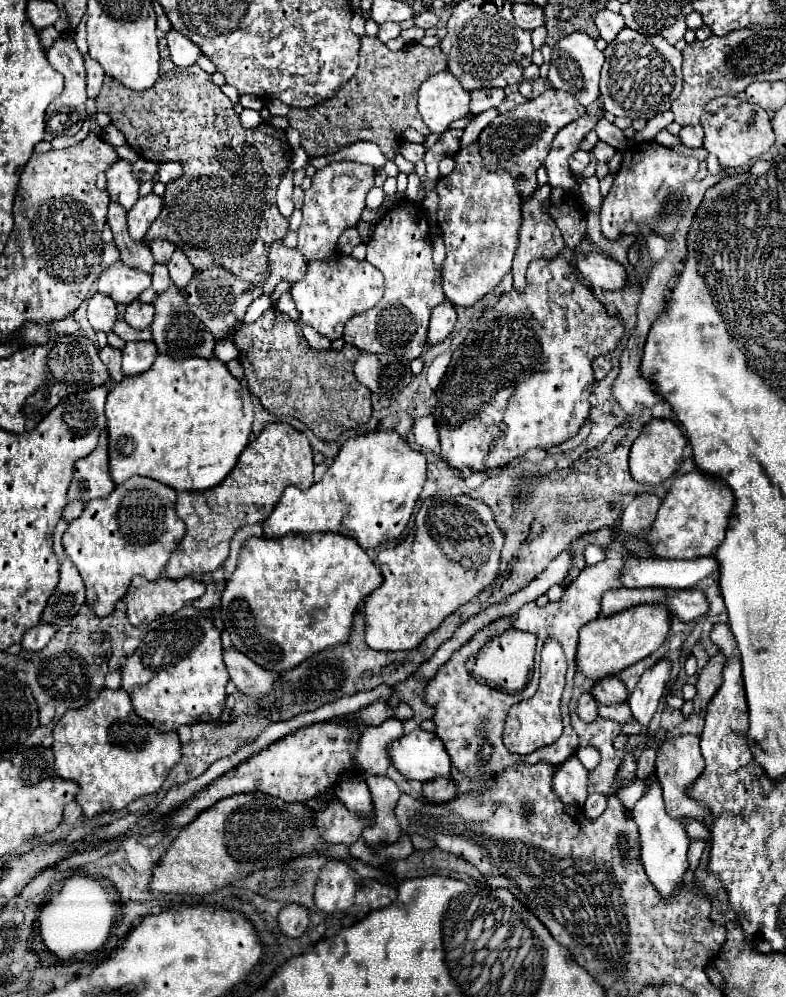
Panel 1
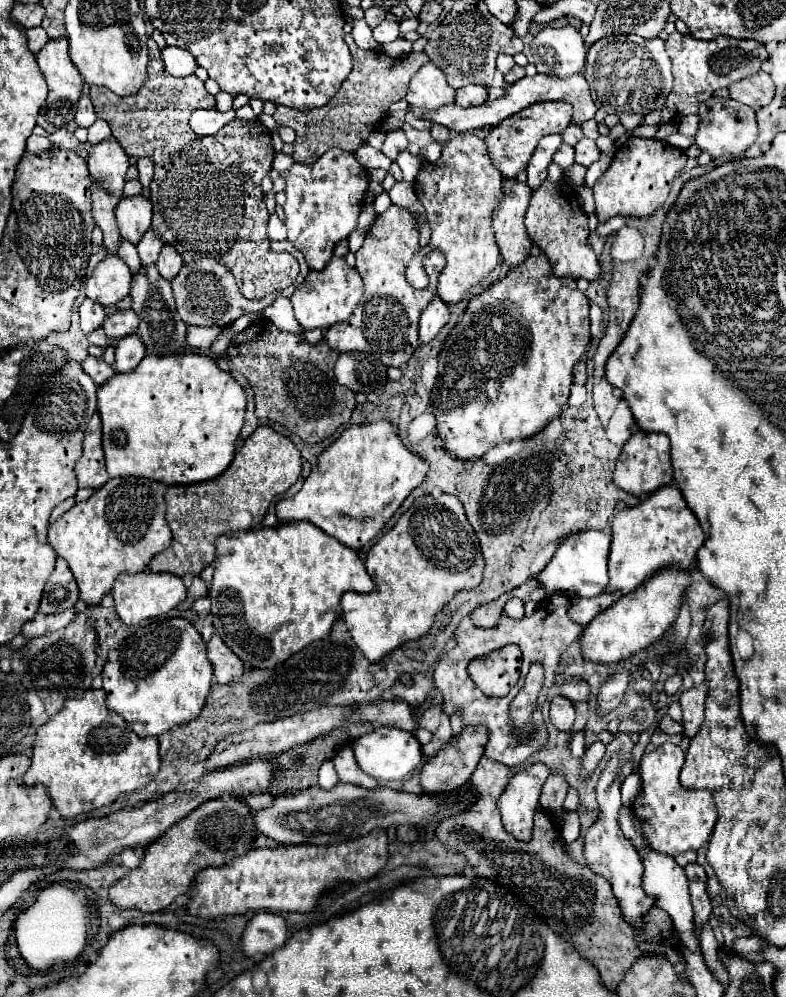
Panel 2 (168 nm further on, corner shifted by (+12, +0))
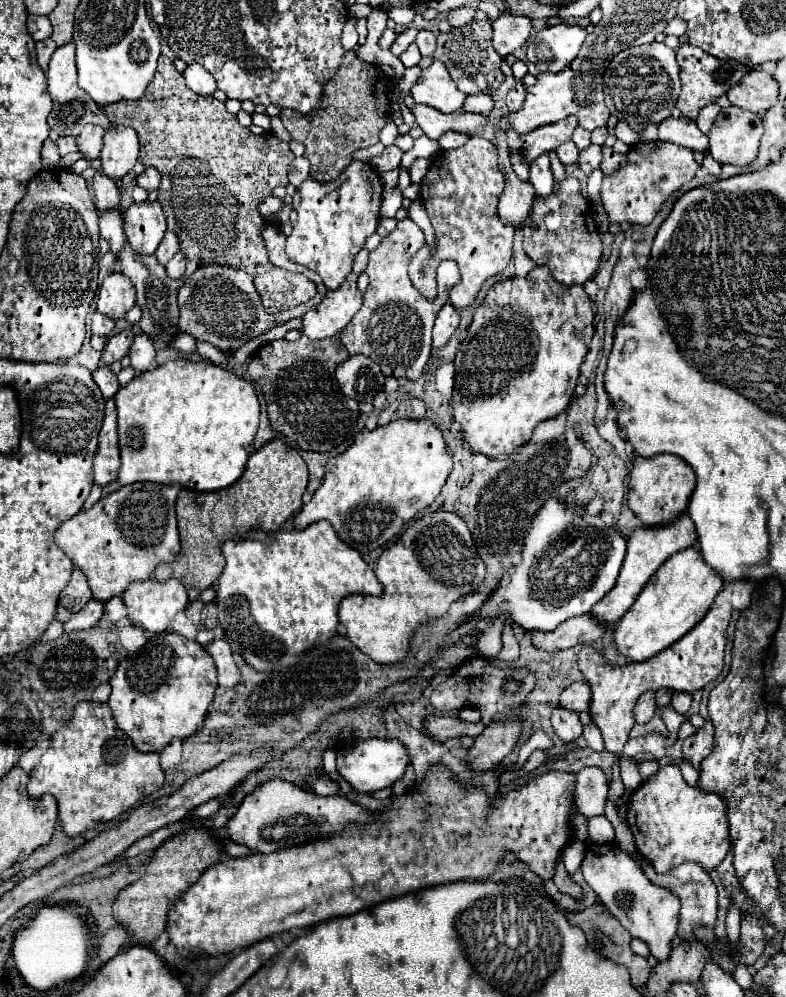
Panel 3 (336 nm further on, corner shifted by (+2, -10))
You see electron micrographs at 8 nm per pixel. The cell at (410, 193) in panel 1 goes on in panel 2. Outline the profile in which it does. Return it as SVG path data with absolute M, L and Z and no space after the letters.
M403 150L403 152L399 152L399 156L397 156L395 162L397 162L399 168L403 170L405 180L407 180L407 182L413 182L413 180L415 180L415 174L417 174L419 168L421 168L421 160L415 158L409 150Z

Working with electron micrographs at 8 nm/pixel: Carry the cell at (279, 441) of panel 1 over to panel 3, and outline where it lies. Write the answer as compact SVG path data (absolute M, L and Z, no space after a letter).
M271 440L255 450L243 476L229 488L215 492L181 490L177 498L177 522L181 536L181 552L175 562L159 564L155 570L157 580L177 578L187 588L189 600L195 600L203 588L215 582L225 566L221 544L223 540L239 539L247 530L275 532L291 514L301 508L301 498L307 488L307 464L299 452L281 440Z

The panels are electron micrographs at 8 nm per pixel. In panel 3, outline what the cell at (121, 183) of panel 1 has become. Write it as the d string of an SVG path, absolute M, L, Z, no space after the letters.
M111 128L105 132L101 150L101 170L107 178L119 182L135 166L139 158L139 142L133 128Z

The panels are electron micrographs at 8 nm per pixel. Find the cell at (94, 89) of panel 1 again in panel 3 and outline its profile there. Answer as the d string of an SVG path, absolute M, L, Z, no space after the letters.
M87 124L81 134L77 136L77 144L79 144L79 152L83 152L85 158L89 160L95 160L101 152L101 146L103 146L103 134L105 130L97 124Z

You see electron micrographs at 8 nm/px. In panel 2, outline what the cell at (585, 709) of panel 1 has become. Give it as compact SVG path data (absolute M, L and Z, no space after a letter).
M555 696L555 698L551 700L549 716L551 716L551 724L553 724L557 730L567 732L567 730L573 726L573 720L575 720L573 704L571 704L565 696Z

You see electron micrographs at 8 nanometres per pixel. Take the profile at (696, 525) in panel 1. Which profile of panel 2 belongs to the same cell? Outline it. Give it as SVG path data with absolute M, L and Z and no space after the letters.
M675 484L659 488L641 504L615 514L611 530L613 542L609 552L609 586L605 588L605 592L619 594L629 594L637 586L641 586L645 578L665 566L677 566L683 570L691 568L697 550L705 542L705 534L695 514L689 510Z

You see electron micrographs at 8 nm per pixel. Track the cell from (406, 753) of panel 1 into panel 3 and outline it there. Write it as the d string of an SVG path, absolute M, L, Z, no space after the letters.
M397 738L385 740L365 740L357 742L351 750L337 754L337 770L339 774L357 790L357 792L375 792L393 786L395 780L403 778L407 766L411 764L411 756L407 746Z

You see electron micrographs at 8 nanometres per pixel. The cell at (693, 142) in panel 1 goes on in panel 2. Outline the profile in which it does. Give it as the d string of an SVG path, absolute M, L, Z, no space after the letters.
M691 114L691 116L683 116L683 120L679 122L679 132L681 134L687 134L687 136L693 136L699 128L699 116L697 114Z

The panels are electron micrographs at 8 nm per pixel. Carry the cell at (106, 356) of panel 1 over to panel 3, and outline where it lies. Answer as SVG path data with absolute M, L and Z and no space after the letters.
M103 366L103 368L99 368L99 370L95 370L93 372L93 380L95 380L95 384L99 386L99 390L103 392L103 398L113 398L115 396L115 392L119 390L119 382L117 382L117 376L107 368L107 366Z

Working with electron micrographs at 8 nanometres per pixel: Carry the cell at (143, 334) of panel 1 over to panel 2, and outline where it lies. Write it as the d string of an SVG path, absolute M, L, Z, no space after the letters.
M97 328L95 332L87 334L87 340L89 340L89 344L95 344L95 346L113 346L113 344L115 344L115 340L109 340L109 338L105 336L103 328Z

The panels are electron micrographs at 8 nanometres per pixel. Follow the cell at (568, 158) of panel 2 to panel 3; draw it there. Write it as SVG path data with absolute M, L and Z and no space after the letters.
M565 142L557 148L557 156L563 164L575 164L579 160L579 150L573 142Z

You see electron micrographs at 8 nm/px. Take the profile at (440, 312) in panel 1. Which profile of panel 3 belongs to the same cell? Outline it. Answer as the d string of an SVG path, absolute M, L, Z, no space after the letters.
M447 304L439 314L437 314L437 320L435 320L435 326L433 326L433 348L443 348L451 334L457 330L459 326L459 312L453 310L451 304Z

